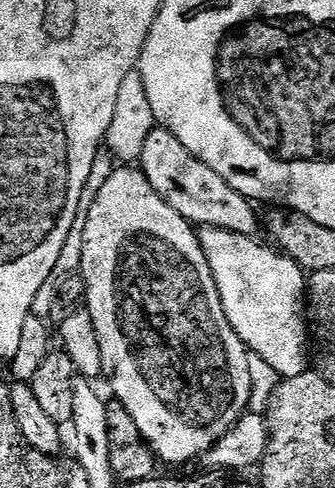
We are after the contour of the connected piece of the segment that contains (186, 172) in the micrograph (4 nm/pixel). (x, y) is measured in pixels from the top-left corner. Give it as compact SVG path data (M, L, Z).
M158 126L148 134L140 159L140 170L150 185L172 210L176 210L191 225L233 232L236 236L257 237L260 216L253 212L251 201L232 190L202 160L198 160L167 128Z

